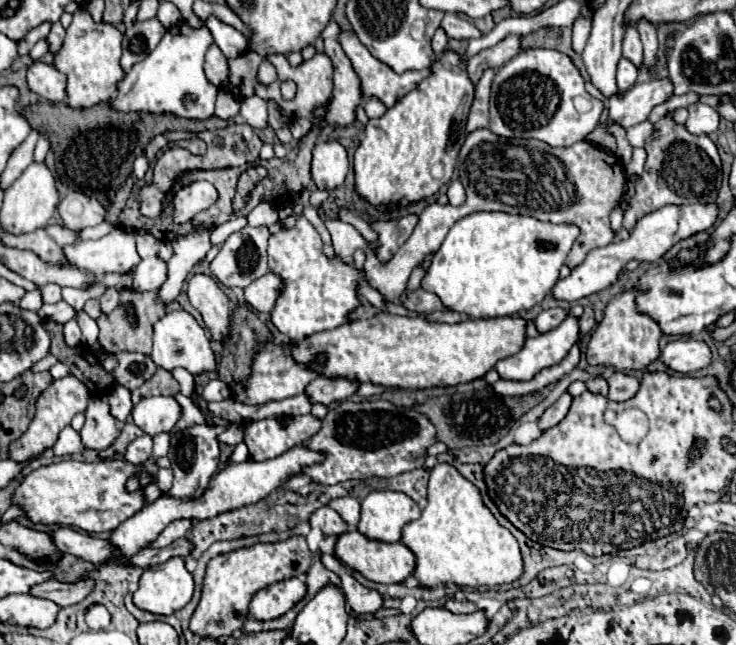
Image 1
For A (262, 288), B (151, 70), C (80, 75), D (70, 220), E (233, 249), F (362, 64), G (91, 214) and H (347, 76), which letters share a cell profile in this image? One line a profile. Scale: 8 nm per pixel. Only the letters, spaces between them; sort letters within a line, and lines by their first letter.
A
B
C
D G
E
F
H

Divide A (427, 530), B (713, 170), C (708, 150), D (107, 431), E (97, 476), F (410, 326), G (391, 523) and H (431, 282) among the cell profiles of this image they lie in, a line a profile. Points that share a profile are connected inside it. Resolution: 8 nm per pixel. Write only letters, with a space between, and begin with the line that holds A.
A
B C
D
E
F
G
H

